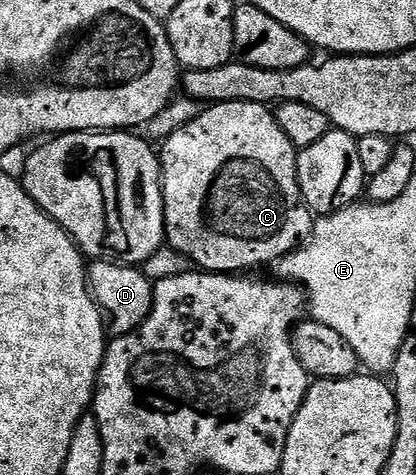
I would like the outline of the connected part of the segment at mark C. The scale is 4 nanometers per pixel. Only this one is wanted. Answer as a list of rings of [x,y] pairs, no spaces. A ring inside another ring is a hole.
[[[219,101],[202,108],[199,119],[187,123],[175,135],[171,135],[159,149],[161,159],[161,190],[165,204],[165,240],[168,248],[179,251],[189,257],[190,262],[198,270],[206,273],[244,274],[246,271],[257,271],[260,265],[272,266],[274,263],[292,253],[313,234],[315,214],[307,208],[303,195],[299,191],[297,178],[297,155],[299,150],[293,146],[291,139],[283,135],[283,127],[279,127],[274,110],[268,105],[259,103],[243,103],[242,101]]]

